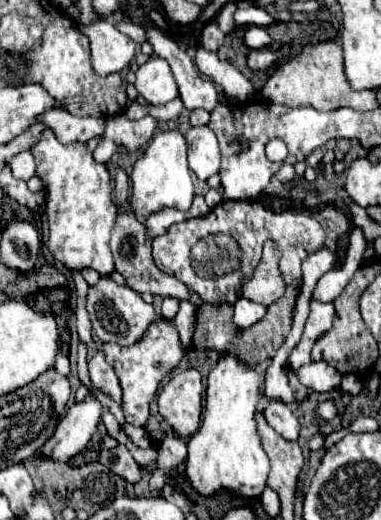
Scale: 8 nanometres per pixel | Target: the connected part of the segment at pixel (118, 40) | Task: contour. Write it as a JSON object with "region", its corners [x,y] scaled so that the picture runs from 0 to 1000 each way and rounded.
{"region":[[[260,37],[239,52],[207,56],[239,79],[239,121],[260,144],[323,137],[354,113],[360,83],[312,63],[281,37]]]}

